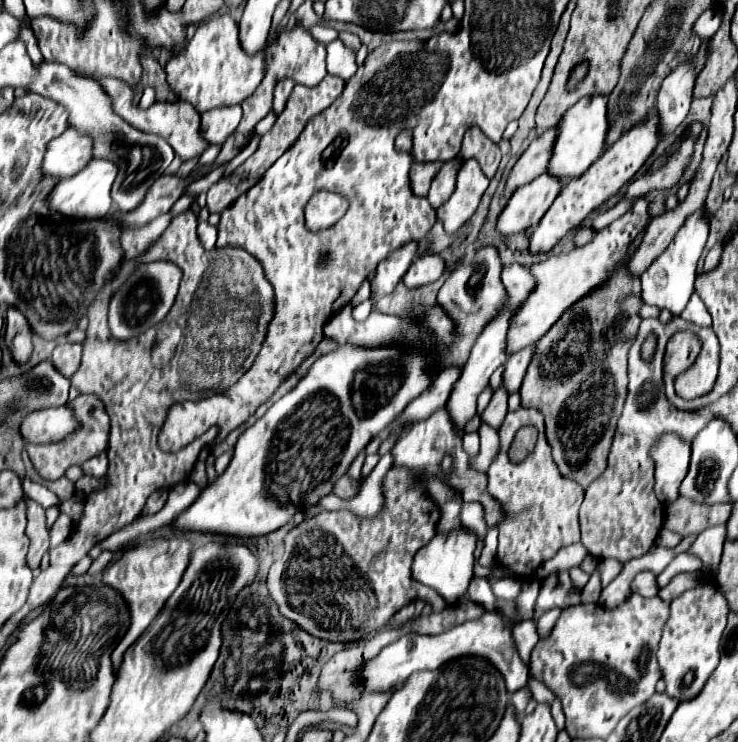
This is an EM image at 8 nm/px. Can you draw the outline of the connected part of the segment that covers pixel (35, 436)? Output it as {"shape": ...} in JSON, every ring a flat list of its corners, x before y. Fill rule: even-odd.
{"shape":[[66,405,28,413,20,425,20,433,26,443,56,443,76,429,78,421]]}

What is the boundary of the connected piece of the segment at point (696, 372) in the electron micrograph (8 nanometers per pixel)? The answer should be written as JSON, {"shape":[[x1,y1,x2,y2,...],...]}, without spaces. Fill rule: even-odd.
{"shape":[[712,327,701,328,700,333,696,329,695,334,704,343,702,351,696,363,686,373,676,377,676,393,684,399,692,399,692,397,708,393,716,381,718,363,720,363,720,345]]}

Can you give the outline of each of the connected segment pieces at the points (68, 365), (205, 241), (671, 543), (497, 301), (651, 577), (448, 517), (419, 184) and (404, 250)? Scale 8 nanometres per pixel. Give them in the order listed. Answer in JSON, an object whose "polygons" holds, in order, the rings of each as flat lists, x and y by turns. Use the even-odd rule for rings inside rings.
{"polygons":[[[60,343,52,351,52,365,62,373,62,371,76,371,80,365,80,355,82,347,76,343]],[[200,221,198,223,198,237,200,237,200,243,204,245,204,249,214,249,218,238,218,230,216,226,206,223,206,221]],[[662,529,660,535,658,535,658,539,656,539,658,545,662,545,662,547,670,547,670,549,674,549,680,541,682,541,682,537,680,537,678,533,668,531,668,529]],[[482,247,482,249,476,251,472,261,474,263,458,261,452,267,450,277,444,281,444,285,440,287,440,293,438,293,438,303,446,309,446,313,456,323,456,341,448,349,448,353,444,355,442,367,446,367,446,365,464,365,466,363,468,353,472,349,472,343,480,335,480,329,484,327,484,323,488,323,488,319,492,319,498,313,498,309,506,301,506,289,500,281,498,249,496,247]],[[640,571,634,579,632,579,632,591,634,593,640,593,644,597,652,597,658,593,658,587,656,587,656,575,652,571]],[[458,491,456,497,442,507,442,517,440,517,440,523,438,523,438,531,440,533,450,533,452,529,460,527,462,525,460,523,460,511,462,511,462,493]],[[440,161,436,163,414,163,410,169,410,187,414,191,414,195,418,197,426,197,430,183,434,179,434,175,438,173,438,169,442,167]],[[412,241,400,249,396,249,394,253,390,253,384,261,380,261,380,265,376,267,376,279,372,283,372,289,378,299,394,291,398,281,404,277,404,273,412,265,416,253,418,253,418,249,416,249,416,243]]]}

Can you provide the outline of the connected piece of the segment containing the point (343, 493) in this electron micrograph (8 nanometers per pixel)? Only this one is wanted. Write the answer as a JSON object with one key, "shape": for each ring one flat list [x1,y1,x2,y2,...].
{"shape":[[344,475,344,477,340,477,340,479,334,483,332,493,334,493,336,497,340,497,340,499,350,499,352,495,358,493,358,485,360,485,360,479,352,481,348,475]]}

